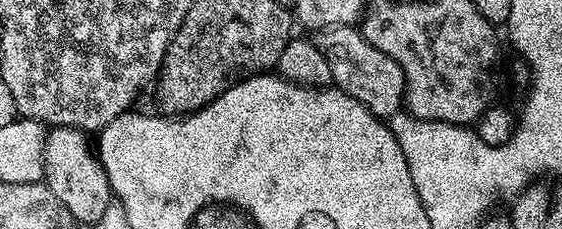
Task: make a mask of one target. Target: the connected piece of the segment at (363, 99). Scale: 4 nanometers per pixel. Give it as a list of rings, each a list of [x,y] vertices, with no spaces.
[[[356,27],[326,28],[318,31],[315,43],[323,58],[327,58],[327,66],[331,66],[333,84],[340,92],[345,92],[355,102],[359,102],[371,114],[382,118],[396,116],[402,111],[405,102],[405,75],[399,70],[399,62],[383,50],[371,46],[367,38]]]

